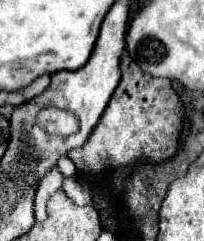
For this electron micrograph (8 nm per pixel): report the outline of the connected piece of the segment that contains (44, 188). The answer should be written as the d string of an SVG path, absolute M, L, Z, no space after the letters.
M52 169L46 177L42 177L40 185L38 185L38 191L36 191L36 221L44 221L46 219L46 201L52 193L60 191L62 189L62 183L64 183L64 177L58 169Z

